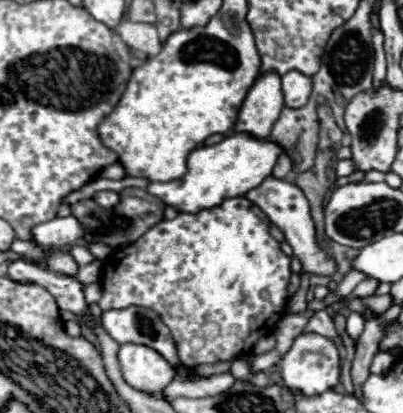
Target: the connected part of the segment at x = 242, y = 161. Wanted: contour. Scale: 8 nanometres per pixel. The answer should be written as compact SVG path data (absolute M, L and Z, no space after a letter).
M232 133L224 141L212 147L198 147L188 155L188 171L182 179L168 183L150 183L148 193L162 199L164 205L174 207L178 213L200 213L204 209L218 207L224 199L240 197L250 189L258 187L274 169L280 145L268 139L254 139L246 133Z

